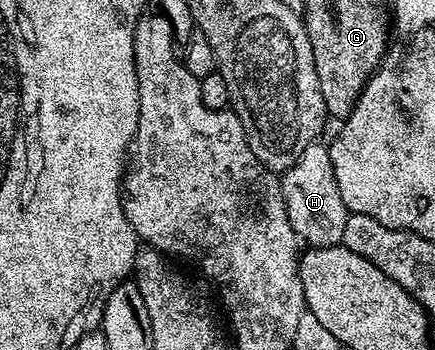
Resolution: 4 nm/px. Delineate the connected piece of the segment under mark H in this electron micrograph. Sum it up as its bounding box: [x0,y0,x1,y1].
[279,145,351,248]

